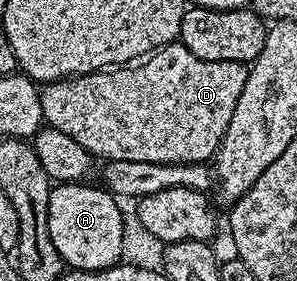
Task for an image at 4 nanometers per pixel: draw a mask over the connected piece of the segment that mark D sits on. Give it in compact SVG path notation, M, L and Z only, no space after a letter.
M176 41L167 44L166 47L159 48L158 51L146 56L146 58L136 62L134 65L120 65L110 69L94 71L88 75L72 75L70 79L58 79L55 83L46 84L39 93L41 97L41 109L43 110L43 121L48 127L61 129L61 133L69 133L69 137L73 137L73 141L77 141L77 145L81 145L92 157L99 158L100 155L100 160L103 161L116 159L117 161L153 161L154 163L207 163L214 156L215 152L219 150L219 142L225 137L225 129L229 129L229 121L233 121L233 109L237 109L237 97L241 97L241 89L245 89L248 70L248 64L238 63L237 61L201 61L201 57L193 57L193 53L189 53L189 49L185 49L183 43Z

